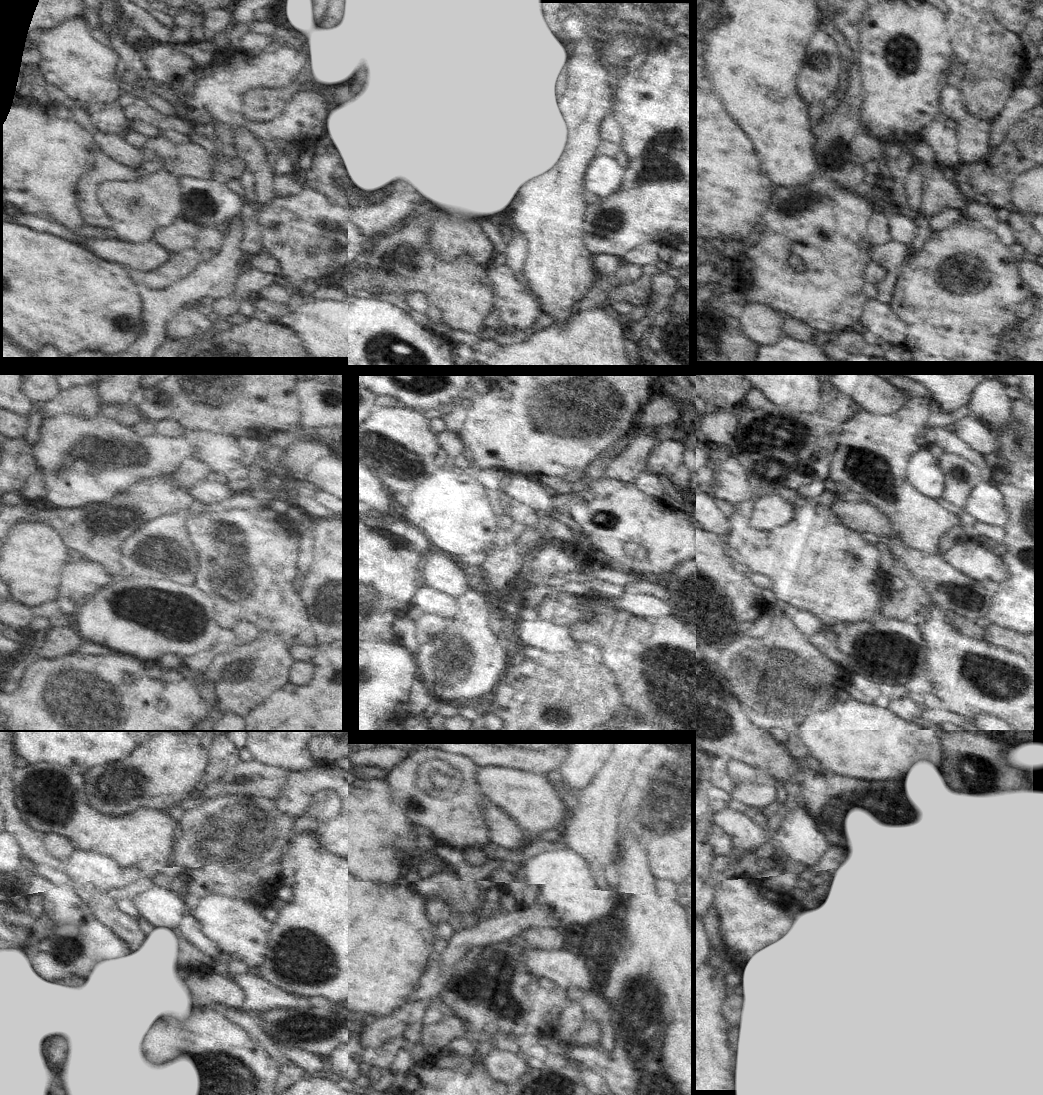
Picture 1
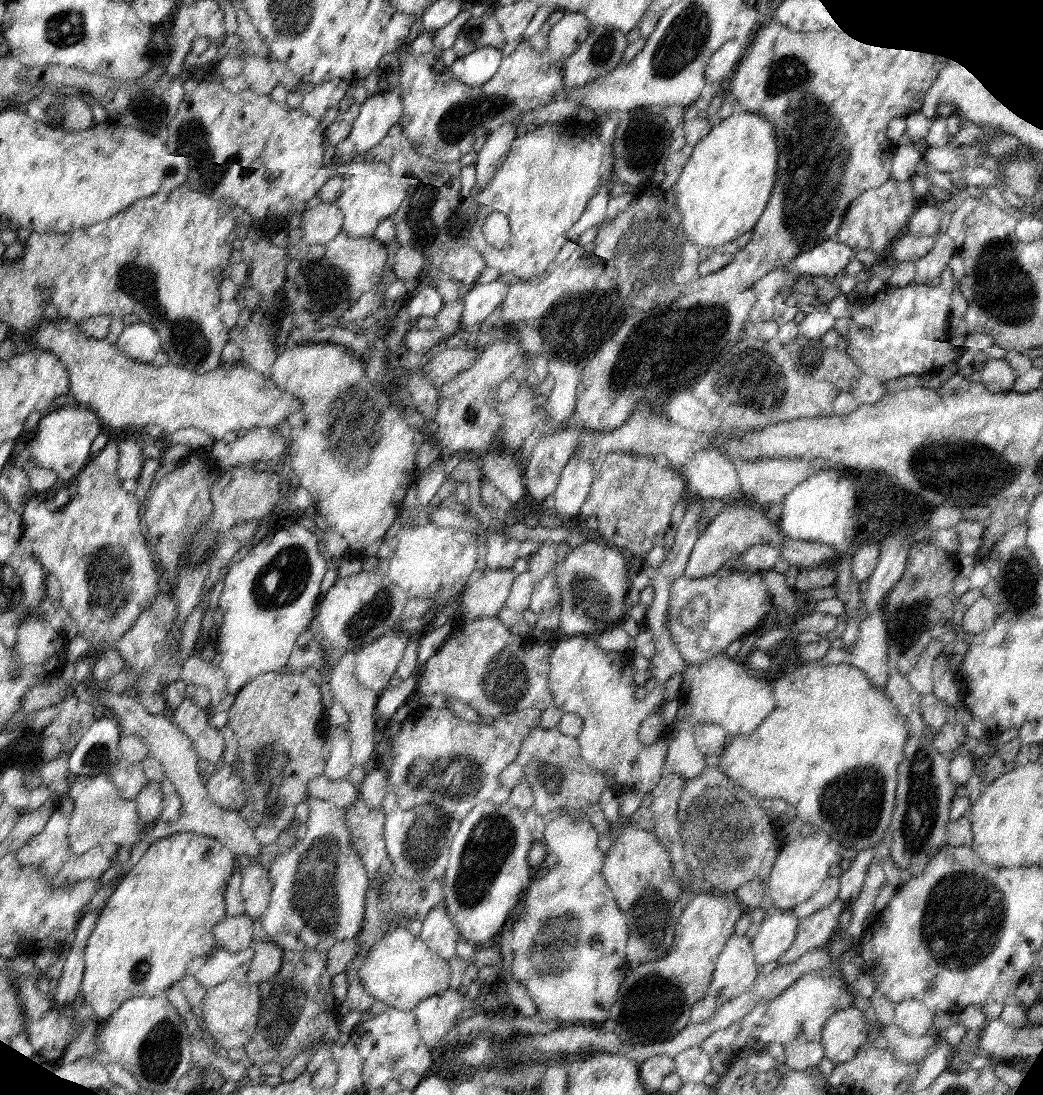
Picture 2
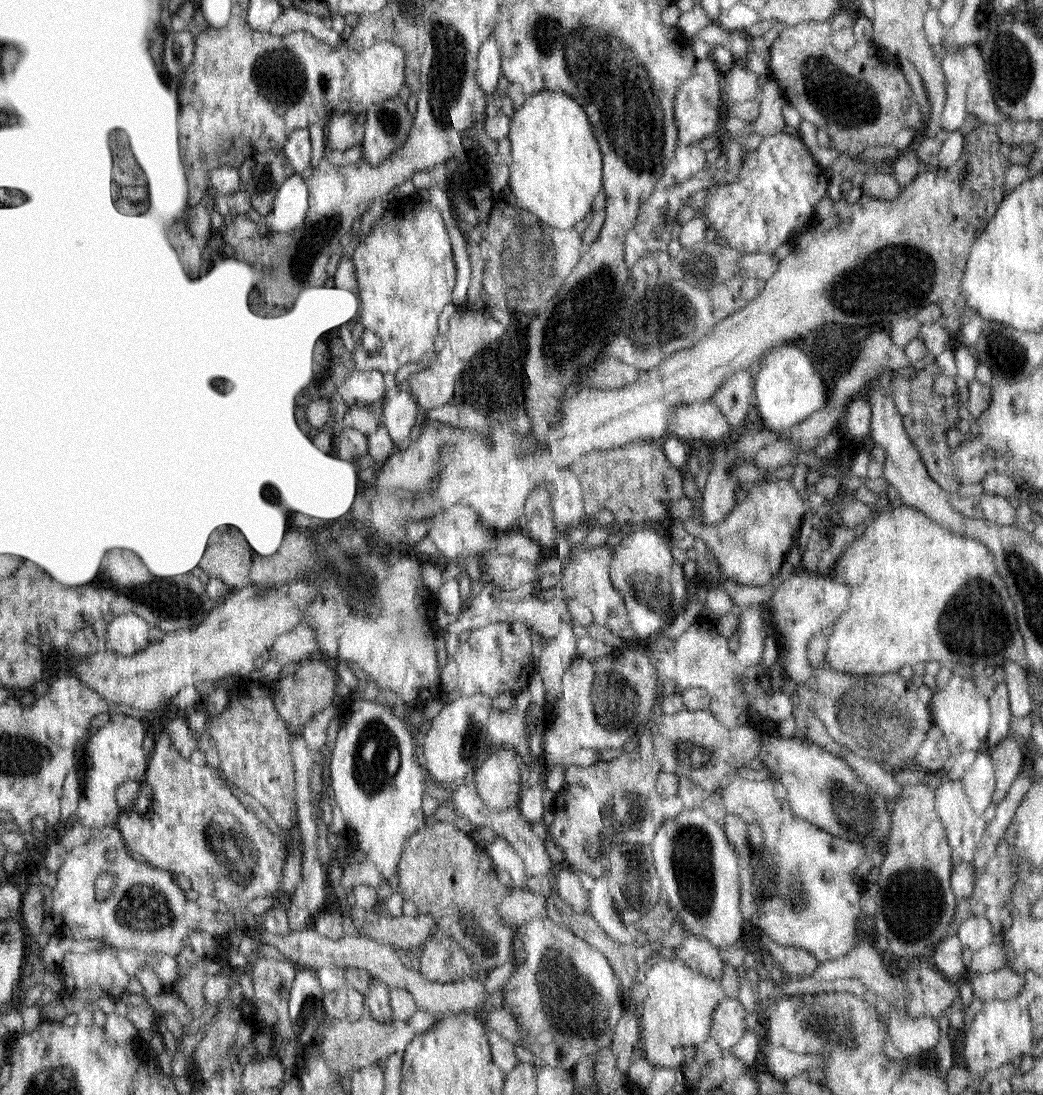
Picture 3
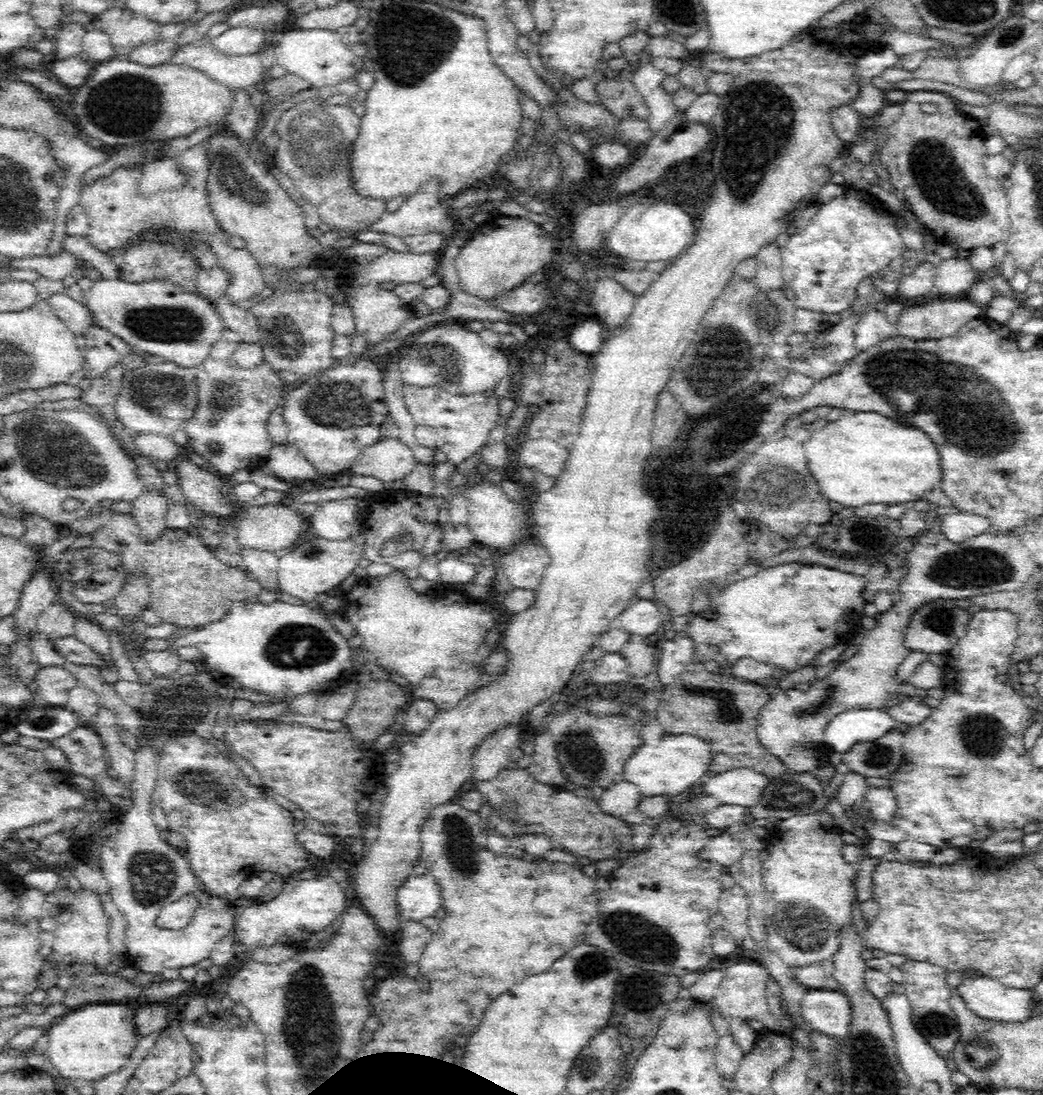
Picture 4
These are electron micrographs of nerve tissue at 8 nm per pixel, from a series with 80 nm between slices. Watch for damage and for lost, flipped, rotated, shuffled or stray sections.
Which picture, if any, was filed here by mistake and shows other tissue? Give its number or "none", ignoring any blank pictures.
none

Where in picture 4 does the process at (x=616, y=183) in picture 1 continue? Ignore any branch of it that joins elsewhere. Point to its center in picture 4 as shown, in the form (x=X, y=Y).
(x=417, y=898)

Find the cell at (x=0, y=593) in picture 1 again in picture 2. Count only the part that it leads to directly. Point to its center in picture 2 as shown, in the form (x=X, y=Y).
(x=435, y=1015)

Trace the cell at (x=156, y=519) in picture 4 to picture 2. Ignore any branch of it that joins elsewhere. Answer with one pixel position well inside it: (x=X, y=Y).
(x=340, y=793)

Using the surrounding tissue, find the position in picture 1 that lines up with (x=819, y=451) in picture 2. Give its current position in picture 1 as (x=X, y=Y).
(x=620, y=871)

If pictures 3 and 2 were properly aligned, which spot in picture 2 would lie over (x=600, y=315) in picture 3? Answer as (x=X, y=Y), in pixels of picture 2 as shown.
(x=696, y=343)

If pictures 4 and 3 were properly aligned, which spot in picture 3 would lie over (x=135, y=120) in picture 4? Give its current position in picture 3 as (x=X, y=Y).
(x=899, y=899)

